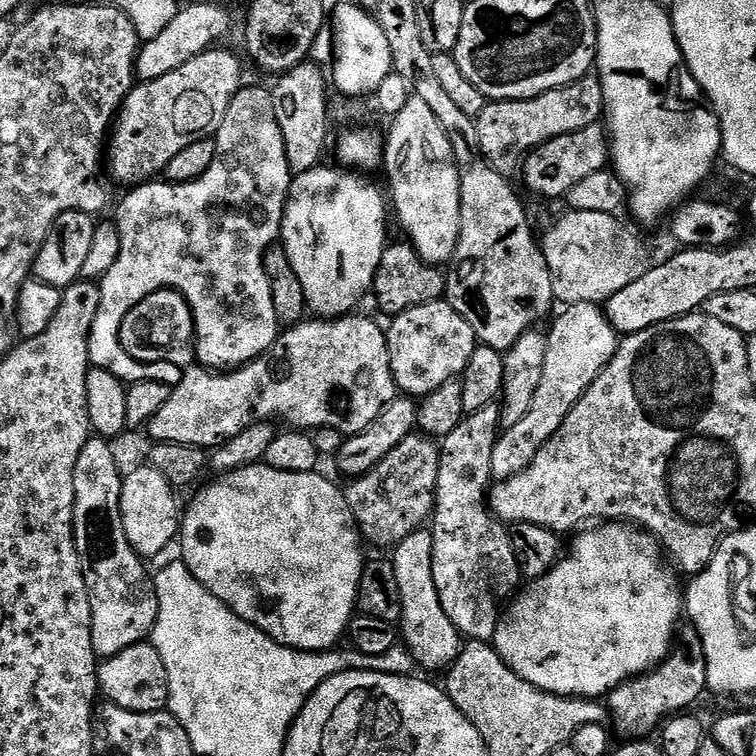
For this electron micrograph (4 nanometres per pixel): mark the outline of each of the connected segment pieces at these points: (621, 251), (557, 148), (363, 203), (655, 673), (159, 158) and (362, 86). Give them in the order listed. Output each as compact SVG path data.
M565 211L565 216L542 236L542 251L552 279L552 294L564 306L599 305L618 290L638 282L653 267L648 244L640 237L641 229L616 214Z
M597 122L586 126L577 132L562 134L561 137L551 138L544 144L540 144L522 160L522 178L524 184L536 196L545 196L548 200L556 200L567 197L568 191L578 182L583 182L590 174L598 174L605 171L610 164L610 137L607 127L603 123Z
M317 166L313 170L306 171L297 175L292 182L292 191L288 197L288 204L284 208L284 221L280 223L280 230L278 233L279 239L284 239L284 252L288 255L288 264L292 267L292 272L296 275L296 280L300 283L300 288L304 291L304 300L308 303L308 308L312 312L317 312L323 318L335 318L353 311L352 308L364 295L369 295L372 287L372 279L376 276L376 271L380 265L380 259L386 254L386 210L388 211L388 204L384 195L372 184L362 180L357 173L337 168L324 168L324 166Z
M689 630L684 636L684 645L673 647L668 659L642 676L633 676L624 684L612 689L606 697L611 723L616 723L624 738L648 738L669 718L684 714L708 688L708 663L700 634Z
M212 46L207 51L191 58L185 65L179 66L176 70L168 74L162 74L162 78L154 78L137 83L124 100L123 107L120 108L118 117L114 122L114 131L110 136L110 164L112 160L112 176L120 184L127 186L139 186L157 179L159 172L164 172L172 164L172 159L179 157L180 140L180 112L188 108L188 96L204 96L212 108L228 108L230 102L241 90L244 76L244 68L240 65L240 60L232 52L227 52L224 48Z
M340 4L336 8L336 45L332 52L336 57L332 60L332 72L330 70L330 80L334 85L336 83L338 92L343 97L363 98L376 94L382 82L388 75L394 72L392 67L392 51L390 50L390 41L386 39L386 34L382 30L379 20L371 11L359 8L356 4Z

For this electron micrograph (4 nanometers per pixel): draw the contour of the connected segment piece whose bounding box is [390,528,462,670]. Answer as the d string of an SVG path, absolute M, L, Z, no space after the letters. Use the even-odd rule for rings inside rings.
M416 529L394 546L392 553L390 563L395 574L398 608L402 610L400 634L403 643L419 667L421 665L426 670L445 669L460 655L462 636L444 612L434 584L431 529Z

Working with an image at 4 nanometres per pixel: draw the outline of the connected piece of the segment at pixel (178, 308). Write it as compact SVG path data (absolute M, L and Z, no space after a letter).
M163 289L150 294L125 316L119 338L122 349L131 355L138 355L140 346L168 352L170 361L182 370L191 367L196 360L196 326L193 312L187 299L174 289Z

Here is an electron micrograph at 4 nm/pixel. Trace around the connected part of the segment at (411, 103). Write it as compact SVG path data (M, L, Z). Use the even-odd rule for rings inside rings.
M413 95L403 106L400 113L393 115L390 122L392 122L392 130L386 134L386 145L384 147L384 163L382 165L382 172L388 175L388 188L392 191L392 198L390 194L390 204L394 209L396 207L396 216L400 219L400 224L404 227L404 232L407 239L410 241L414 251L420 256L425 264L433 266L444 266L447 260L451 261L456 255L456 247L458 246L458 238L460 237L460 170L456 167L456 159L452 157L452 147L450 146L450 138L446 138L446 134L442 130L442 126L438 122L438 118L430 110L430 106L426 106L426 102L422 102L422 98L418 95Z

